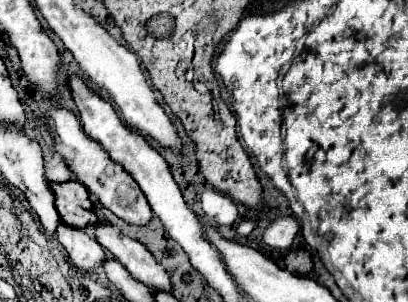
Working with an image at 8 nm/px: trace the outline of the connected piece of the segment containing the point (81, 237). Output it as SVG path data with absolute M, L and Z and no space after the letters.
M60 223L60 229L56 229L56 239L64 245L70 261L84 271L92 271L106 259L104 249L86 229L76 229L72 225Z

